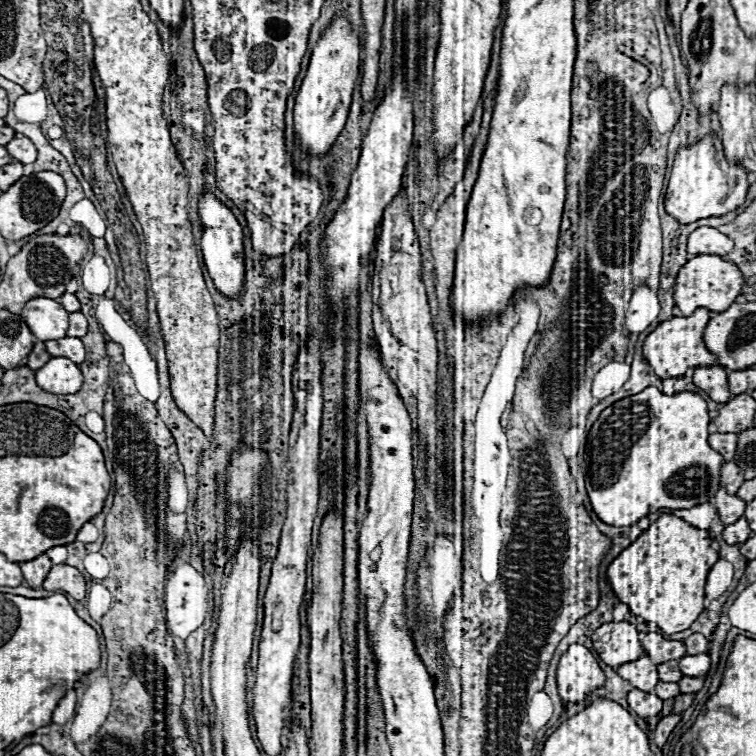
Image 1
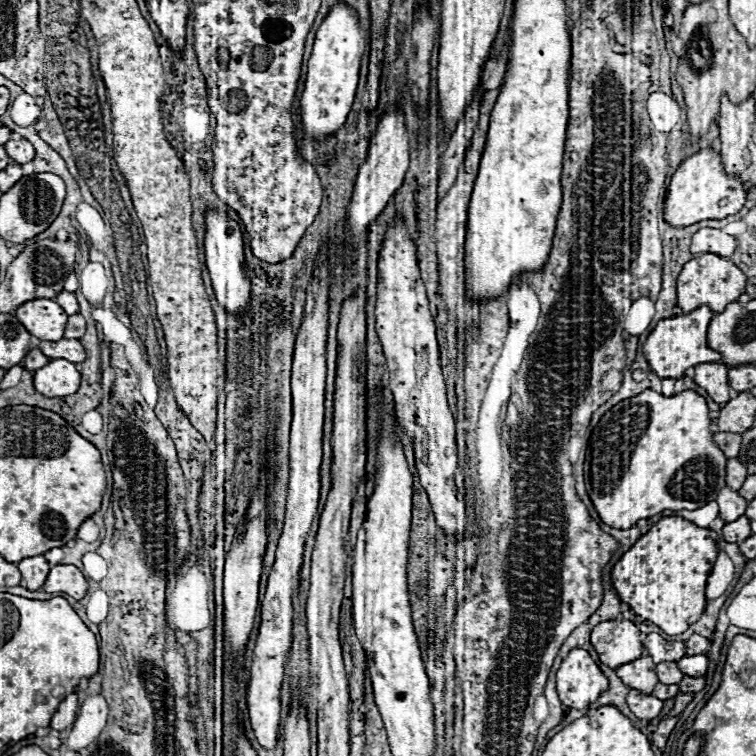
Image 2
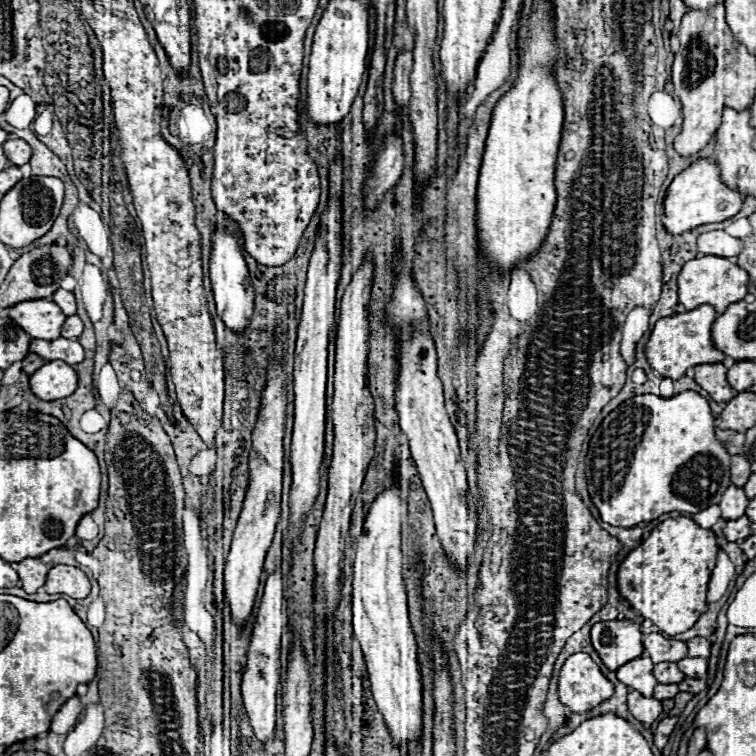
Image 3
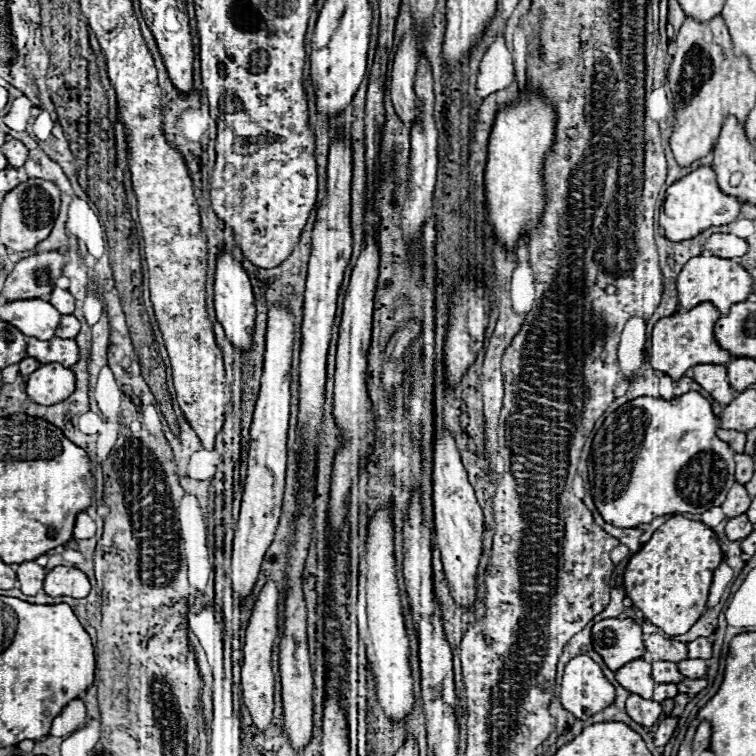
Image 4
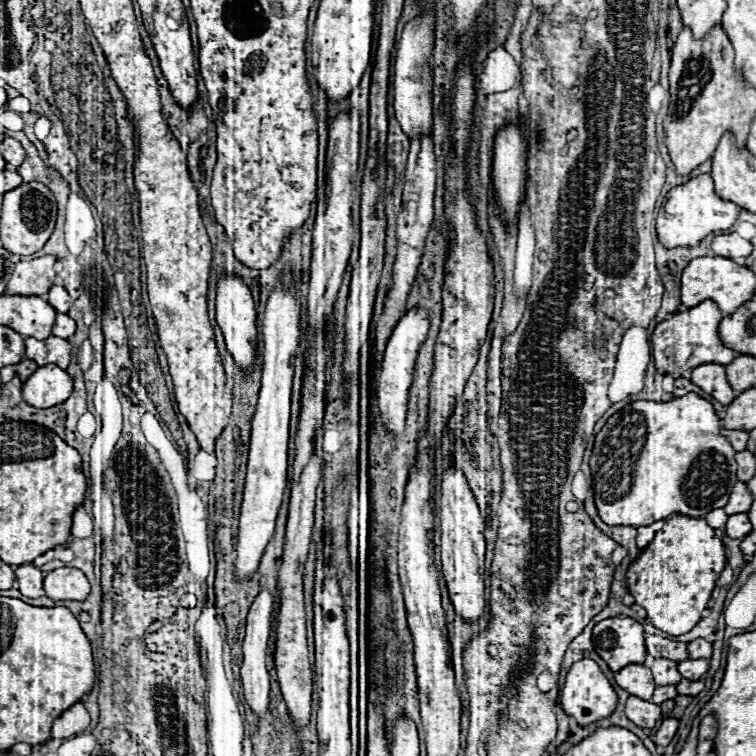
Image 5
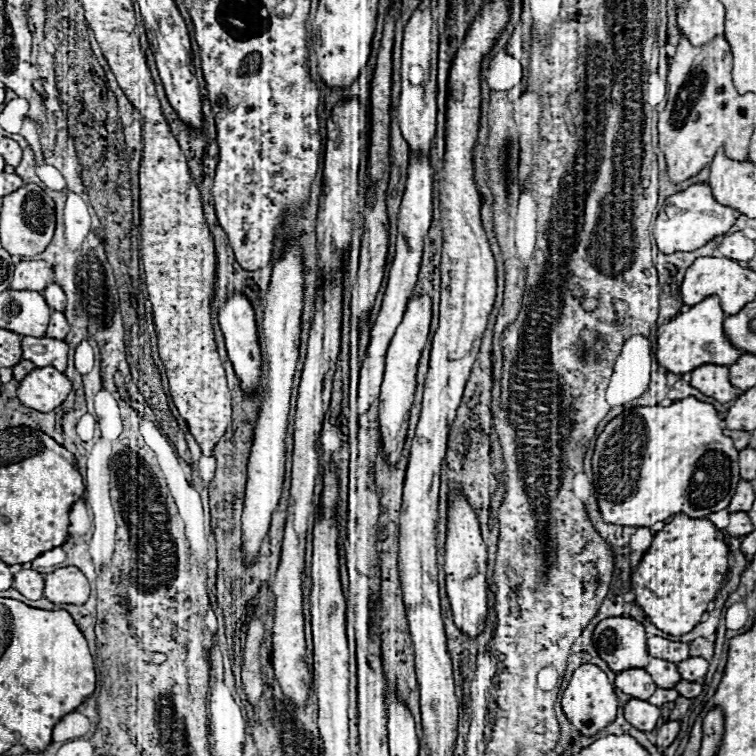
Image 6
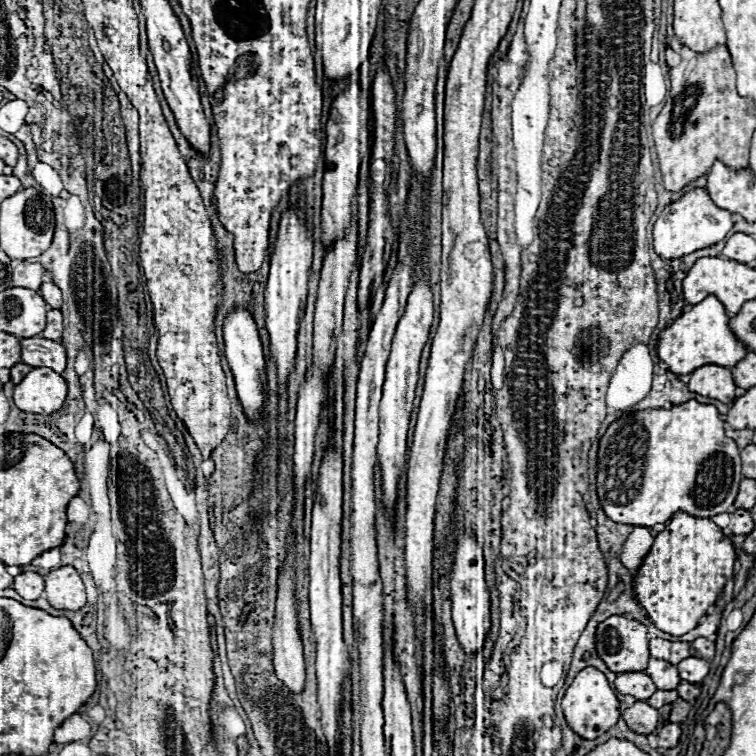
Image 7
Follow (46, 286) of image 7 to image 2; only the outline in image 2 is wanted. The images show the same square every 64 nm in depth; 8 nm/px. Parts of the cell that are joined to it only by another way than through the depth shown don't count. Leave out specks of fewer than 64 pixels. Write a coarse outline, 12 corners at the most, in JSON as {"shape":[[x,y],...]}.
{"shape":[[66,290],[56,296],[56,302],[66,314],[78,312],[74,292]]}

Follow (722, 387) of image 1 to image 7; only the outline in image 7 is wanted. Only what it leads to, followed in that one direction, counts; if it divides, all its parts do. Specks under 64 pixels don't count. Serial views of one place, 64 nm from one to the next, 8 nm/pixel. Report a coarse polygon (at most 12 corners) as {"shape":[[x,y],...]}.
{"shape":[[724,366],[696,368],[690,392],[730,404],[736,398]]}

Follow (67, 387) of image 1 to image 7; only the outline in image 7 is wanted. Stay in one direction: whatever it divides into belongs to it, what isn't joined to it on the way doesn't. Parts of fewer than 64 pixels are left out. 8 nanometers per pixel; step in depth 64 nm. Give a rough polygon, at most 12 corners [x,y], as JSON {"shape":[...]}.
{"shape":[[34,368],[14,388],[24,412],[52,414],[68,394],[52,368]]}

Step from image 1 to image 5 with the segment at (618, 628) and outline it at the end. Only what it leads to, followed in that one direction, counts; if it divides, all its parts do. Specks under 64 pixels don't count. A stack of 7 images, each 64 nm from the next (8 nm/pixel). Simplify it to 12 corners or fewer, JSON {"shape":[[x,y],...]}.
{"shape":[[606,618],[594,650],[612,672],[646,660],[642,624]]}

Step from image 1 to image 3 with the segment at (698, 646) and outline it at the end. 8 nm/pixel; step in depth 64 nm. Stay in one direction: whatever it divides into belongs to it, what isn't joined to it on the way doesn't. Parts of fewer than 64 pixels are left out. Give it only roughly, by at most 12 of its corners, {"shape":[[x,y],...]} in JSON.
{"shape":[[696,636],[688,644],[688,656],[710,656],[710,642]]}

